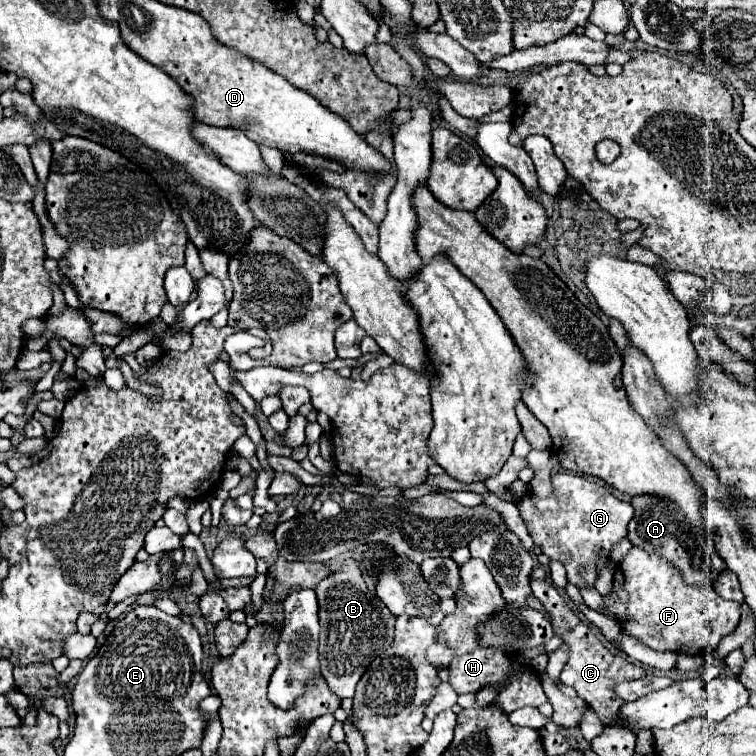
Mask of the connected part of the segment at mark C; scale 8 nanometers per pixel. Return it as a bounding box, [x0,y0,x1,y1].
[531,580,645,724]

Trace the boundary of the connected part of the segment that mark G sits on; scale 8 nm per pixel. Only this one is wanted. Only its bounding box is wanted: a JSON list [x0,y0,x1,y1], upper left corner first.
[519,474,633,586]

